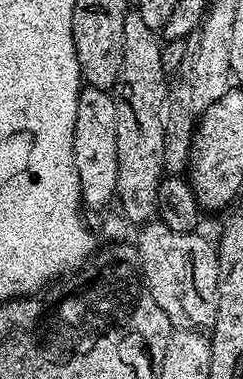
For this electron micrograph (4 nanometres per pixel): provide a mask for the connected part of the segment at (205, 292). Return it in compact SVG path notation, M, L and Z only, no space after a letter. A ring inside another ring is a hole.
M146 222L140 225L141 232L135 239L135 247L141 259L141 274L149 287L151 298L159 302L163 314L177 330L209 330L217 320L219 310L219 262L217 261L218 245L200 231L180 232L171 230L171 226L160 222Z

